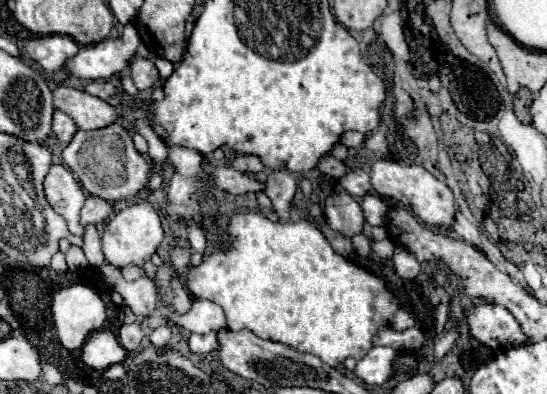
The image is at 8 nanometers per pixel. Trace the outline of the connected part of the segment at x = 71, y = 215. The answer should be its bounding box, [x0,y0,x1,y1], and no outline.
[45,164,87,236]

